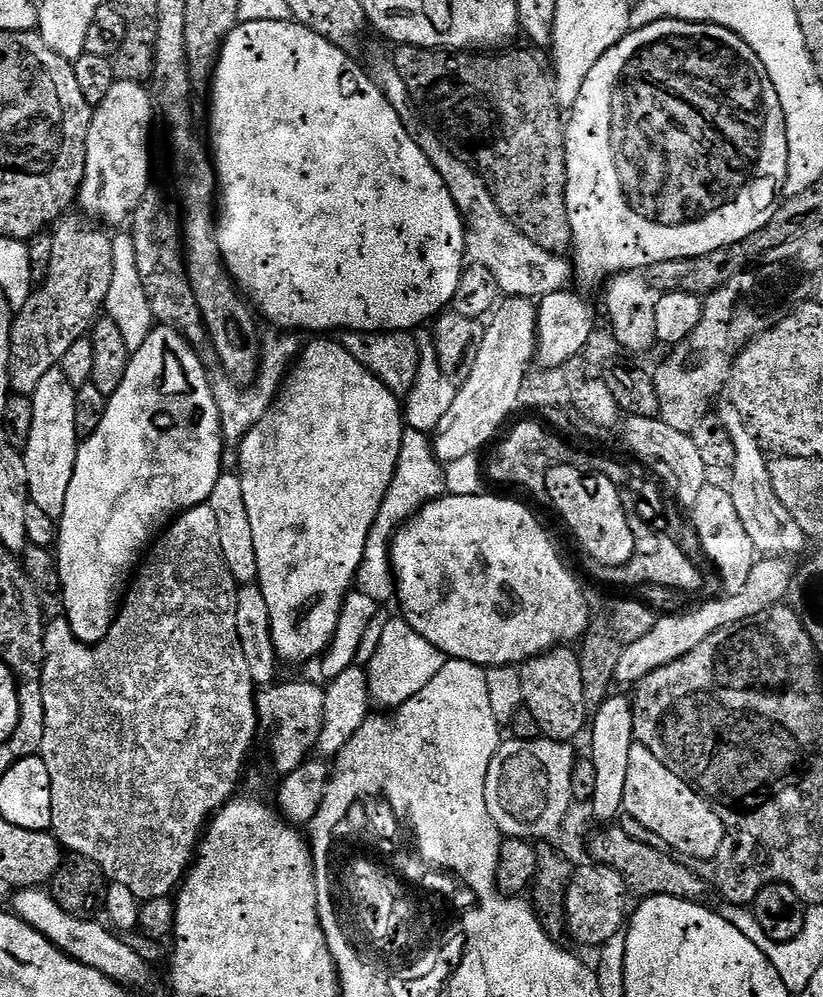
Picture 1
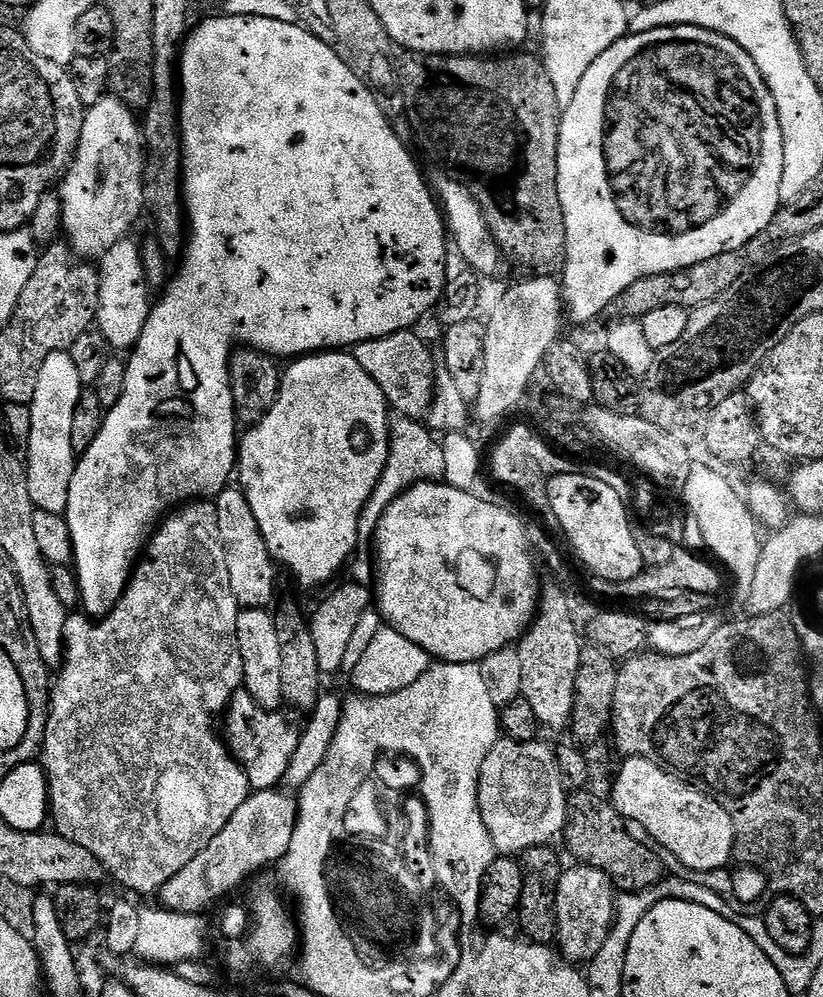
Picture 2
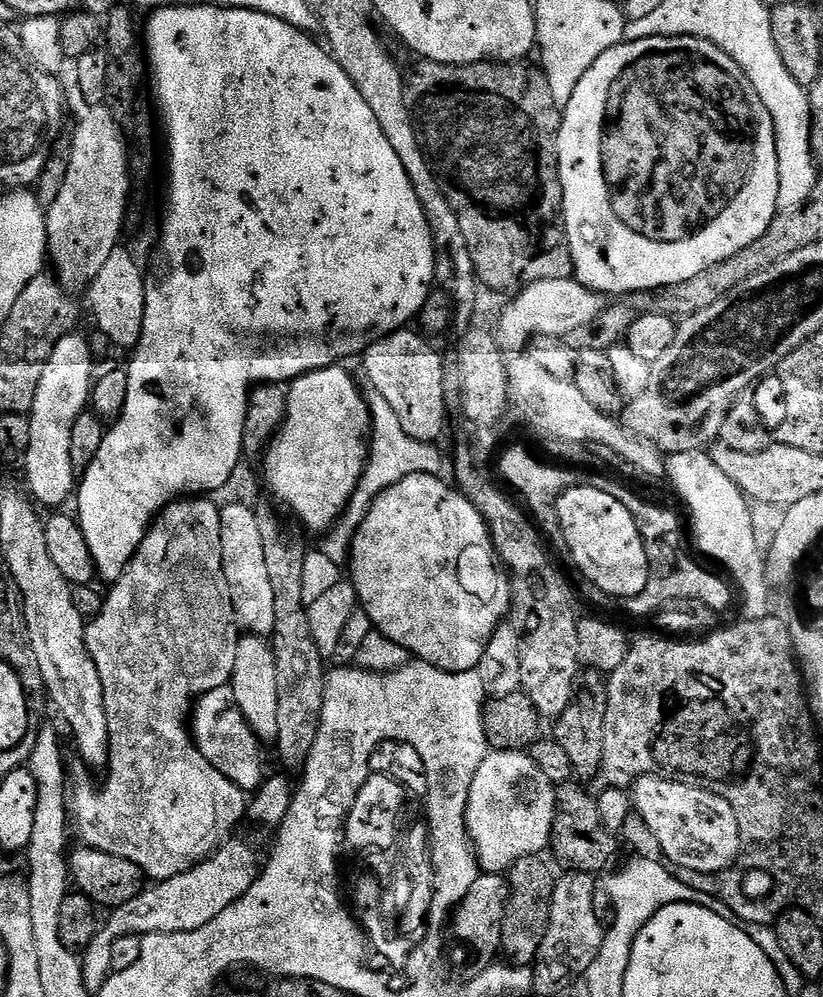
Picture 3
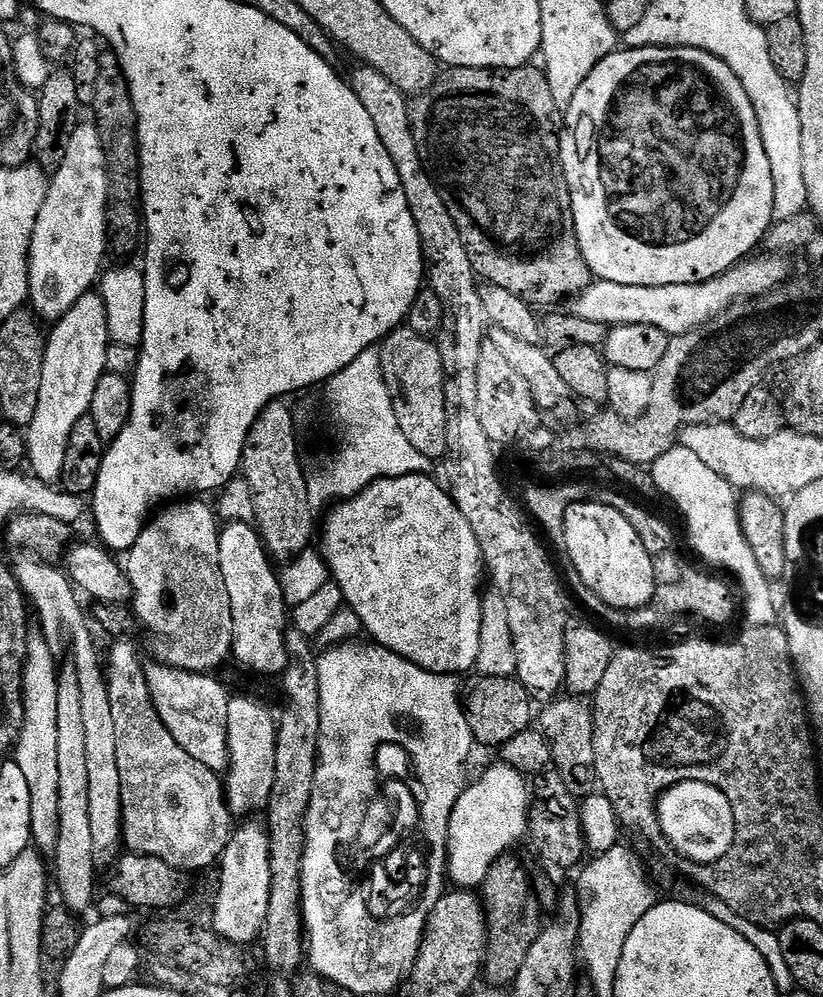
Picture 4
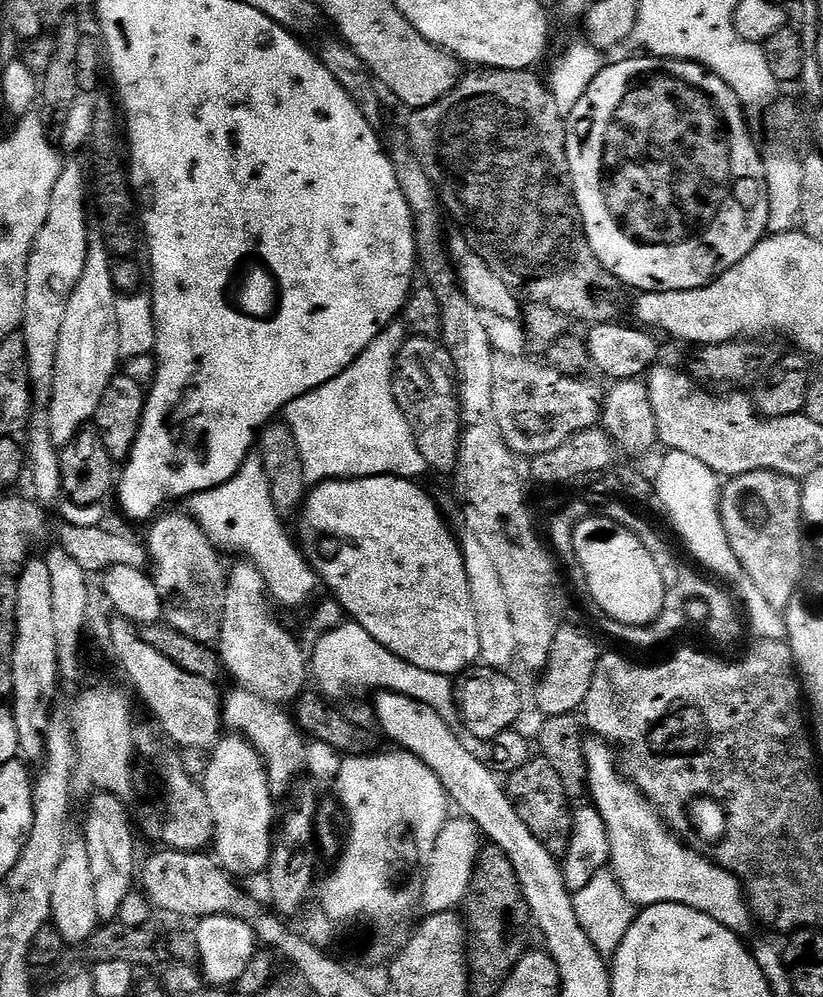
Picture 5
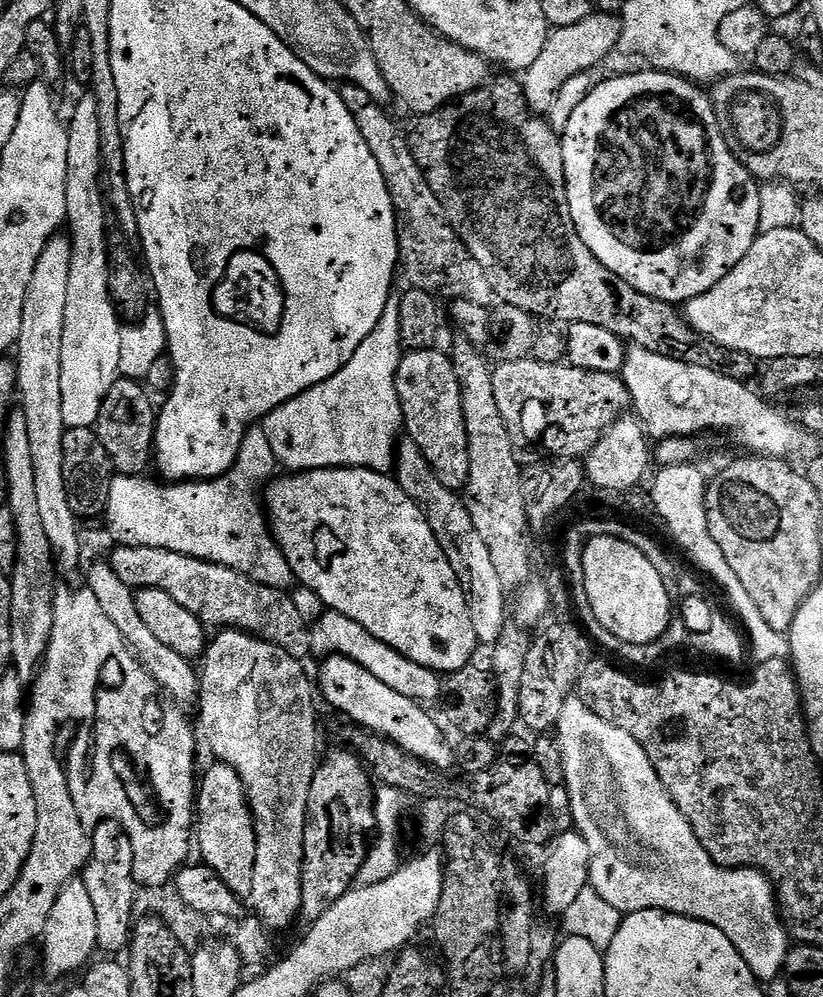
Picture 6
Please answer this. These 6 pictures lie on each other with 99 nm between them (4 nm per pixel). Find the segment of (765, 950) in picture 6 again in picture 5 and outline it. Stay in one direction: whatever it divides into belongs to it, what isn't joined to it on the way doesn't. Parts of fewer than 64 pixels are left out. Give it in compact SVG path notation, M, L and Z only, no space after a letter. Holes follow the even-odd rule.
M588 738L584 741L584 761L588 778L586 792L592 800L591 807L596 808L606 826L609 835L610 871L616 877L622 894L631 904L647 906L649 904L677 904L690 906L690 910L698 910L714 922L722 922L730 931L737 934L743 933L743 928L748 923L753 923L754 917L749 911L749 903L745 897L744 885L739 878L721 868L719 864L699 856L692 848L687 848L680 840L675 840L668 833L669 825L665 823L659 812L649 804L648 799L636 789L631 780L622 775L621 769L612 761L613 749L599 738Z

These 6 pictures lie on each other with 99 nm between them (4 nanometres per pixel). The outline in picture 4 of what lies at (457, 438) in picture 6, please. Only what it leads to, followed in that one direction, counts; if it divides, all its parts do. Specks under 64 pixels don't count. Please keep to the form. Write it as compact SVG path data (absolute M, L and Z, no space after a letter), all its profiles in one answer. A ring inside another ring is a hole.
M401 326L384 337L379 350L386 386L390 390L394 414L398 414L398 426L402 426L402 434L406 434L410 446L414 446L418 454L434 462L443 461L448 453L448 443L445 374L439 347L422 334L416 334L411 328Z

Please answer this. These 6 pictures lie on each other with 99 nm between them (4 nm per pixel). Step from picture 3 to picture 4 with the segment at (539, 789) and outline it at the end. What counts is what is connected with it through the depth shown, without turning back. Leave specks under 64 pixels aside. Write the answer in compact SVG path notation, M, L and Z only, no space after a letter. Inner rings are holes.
M496 762L493 768L488 768L476 781L469 783L458 802L454 802L454 810L450 814L450 826L448 827L448 871L447 879L452 880L457 889L476 890L481 887L490 874L490 866L498 862L498 858L505 855L520 839L529 835L528 817L530 805L534 799L530 791L530 784L524 773L511 768L503 762Z

